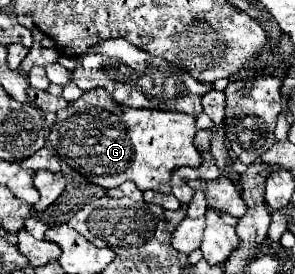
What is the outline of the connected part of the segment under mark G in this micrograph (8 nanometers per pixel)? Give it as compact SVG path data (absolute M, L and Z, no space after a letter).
M91 89L91 91L85 91L77 101L69 103L65 109L57 111L57 119L49 131L49 143L89 183L95 183L103 189L119 187L125 181L133 181L141 191L153 189L159 193L171 193L169 179L173 169L183 165L195 169L201 165L201 153L193 147L195 133L197 133L197 127L195 127L193 115L123 107L123 105L117 105L105 89Z

